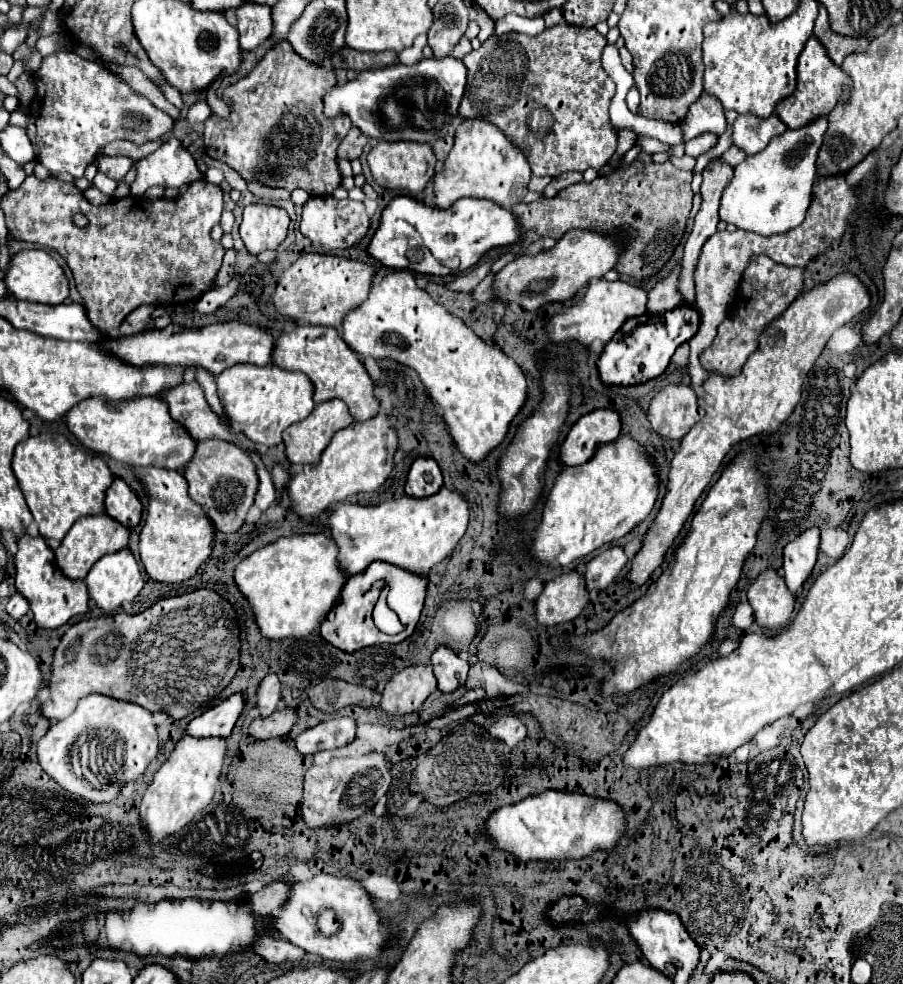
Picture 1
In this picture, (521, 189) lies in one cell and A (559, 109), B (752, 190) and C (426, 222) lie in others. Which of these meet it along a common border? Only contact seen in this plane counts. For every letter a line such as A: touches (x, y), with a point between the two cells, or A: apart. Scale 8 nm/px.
A: touches (509, 138)
B: apart
C: touches (475, 198)

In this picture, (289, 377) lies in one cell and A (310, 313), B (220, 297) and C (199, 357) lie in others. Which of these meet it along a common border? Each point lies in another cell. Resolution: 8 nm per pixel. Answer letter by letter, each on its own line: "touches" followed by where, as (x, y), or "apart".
A: apart
B: apart
C: touches (244, 362)

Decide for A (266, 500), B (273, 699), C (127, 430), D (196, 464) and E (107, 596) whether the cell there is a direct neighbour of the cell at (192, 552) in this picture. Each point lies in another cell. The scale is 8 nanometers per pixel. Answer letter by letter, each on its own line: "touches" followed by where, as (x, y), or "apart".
A: apart
B: apart
C: touches (160, 467)
D: touches (197, 502)
E: touches (143, 571)

